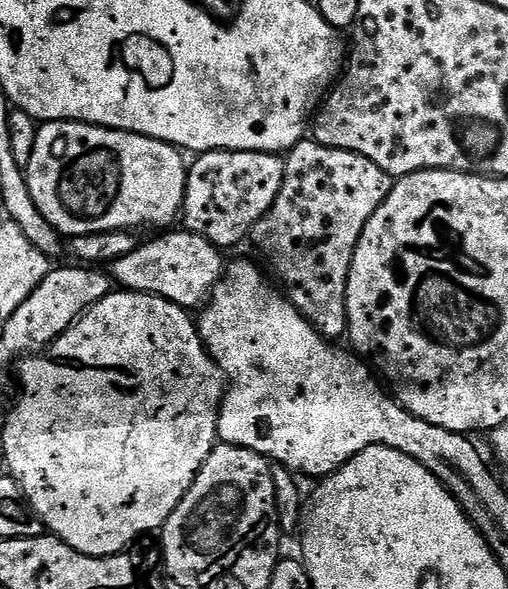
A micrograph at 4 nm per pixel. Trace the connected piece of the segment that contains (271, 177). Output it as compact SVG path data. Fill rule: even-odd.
M207 151L199 154L189 166L187 189L181 218L185 230L204 236L212 244L227 249L251 234L252 227L269 211L281 191L286 161L275 152Z

